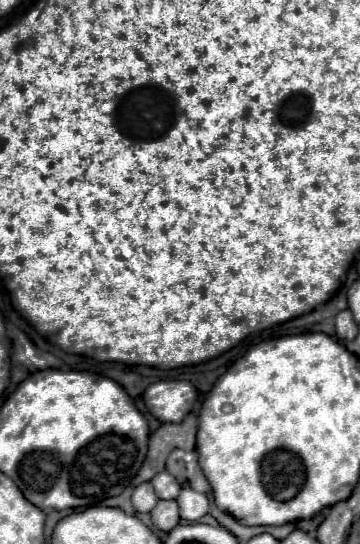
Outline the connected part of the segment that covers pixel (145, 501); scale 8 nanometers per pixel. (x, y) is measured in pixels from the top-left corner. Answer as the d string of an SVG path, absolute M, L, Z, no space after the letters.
M151 483L137 485L135 491L133 491L133 497L131 497L131 503L133 503L137 513L149 513L155 507L157 501L159 501L159 497L155 495Z

